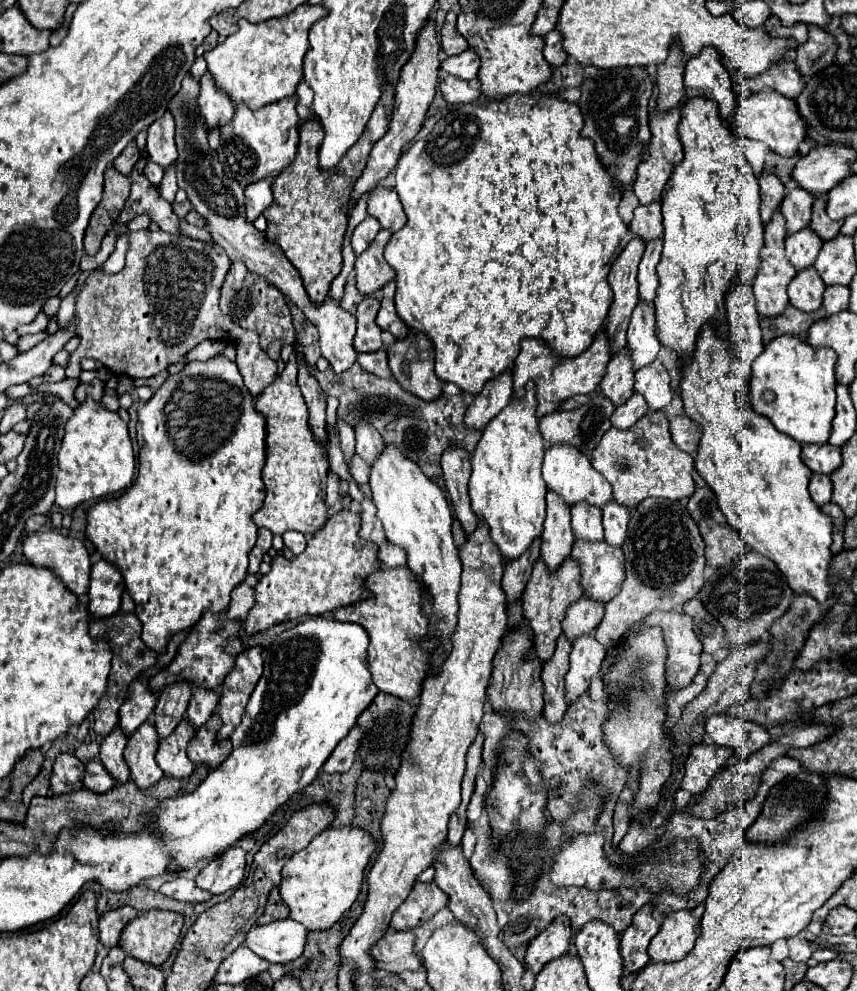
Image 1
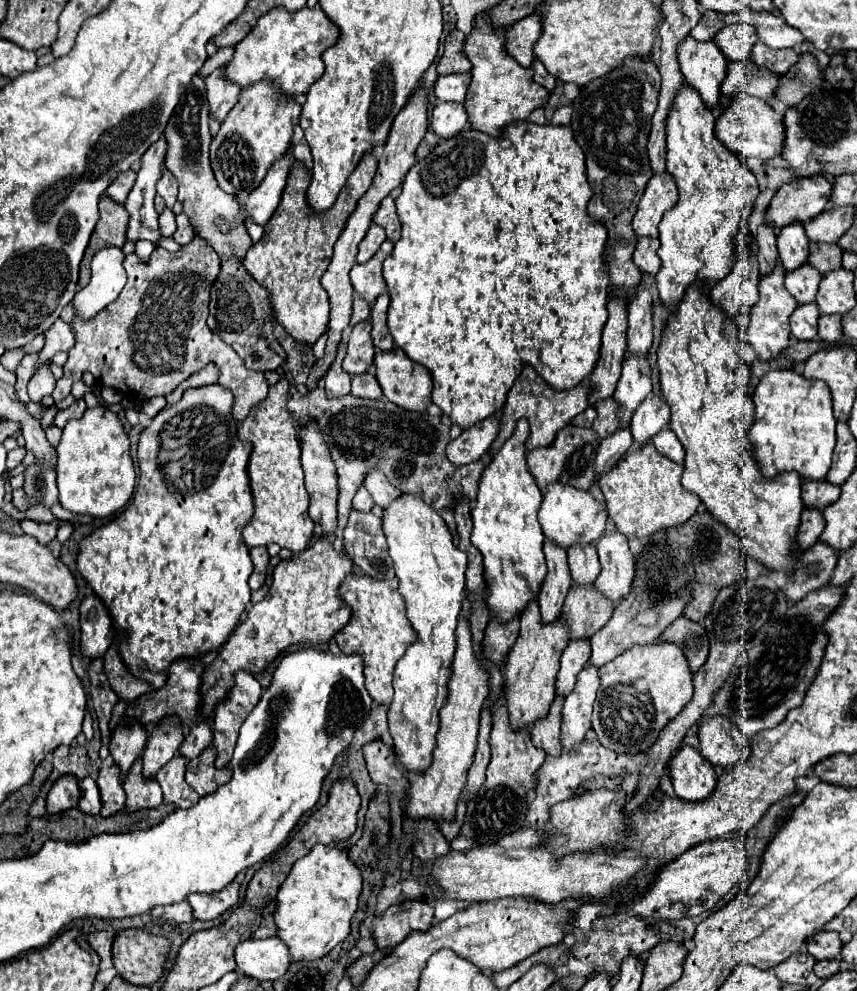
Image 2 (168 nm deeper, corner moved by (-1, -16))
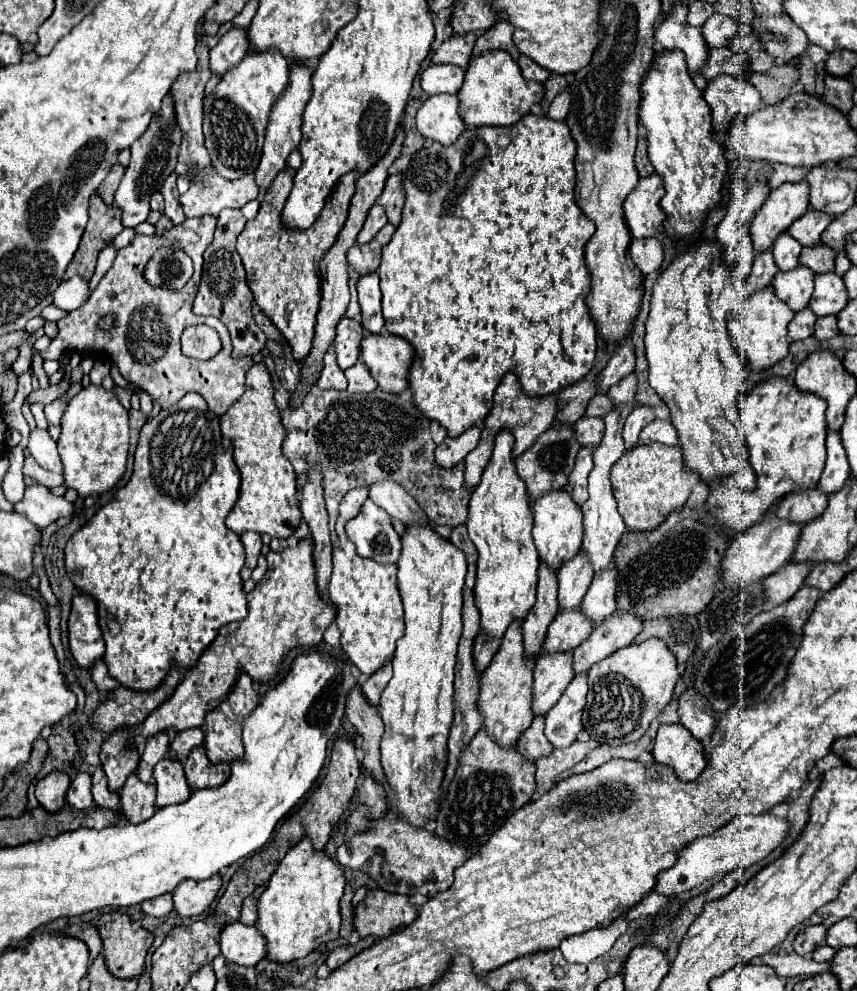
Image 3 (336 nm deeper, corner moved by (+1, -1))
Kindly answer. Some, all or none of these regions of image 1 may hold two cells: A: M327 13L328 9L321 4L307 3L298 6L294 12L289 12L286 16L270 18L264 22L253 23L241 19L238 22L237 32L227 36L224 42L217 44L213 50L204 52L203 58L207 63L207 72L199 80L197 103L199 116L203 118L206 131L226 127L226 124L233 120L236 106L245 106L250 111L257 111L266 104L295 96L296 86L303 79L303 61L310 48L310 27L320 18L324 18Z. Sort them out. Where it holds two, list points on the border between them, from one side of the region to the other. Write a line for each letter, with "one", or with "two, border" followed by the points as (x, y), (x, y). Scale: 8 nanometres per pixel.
A: two, border (207, 70), (214, 85), (235, 106)

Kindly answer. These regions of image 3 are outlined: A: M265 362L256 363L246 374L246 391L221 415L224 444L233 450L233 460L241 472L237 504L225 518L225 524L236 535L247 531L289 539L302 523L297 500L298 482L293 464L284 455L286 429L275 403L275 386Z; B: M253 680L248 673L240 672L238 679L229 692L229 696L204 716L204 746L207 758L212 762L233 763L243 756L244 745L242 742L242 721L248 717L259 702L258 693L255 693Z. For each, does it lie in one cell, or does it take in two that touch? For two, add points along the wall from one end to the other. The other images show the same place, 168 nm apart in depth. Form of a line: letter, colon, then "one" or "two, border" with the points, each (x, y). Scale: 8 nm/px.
A: one
B: one

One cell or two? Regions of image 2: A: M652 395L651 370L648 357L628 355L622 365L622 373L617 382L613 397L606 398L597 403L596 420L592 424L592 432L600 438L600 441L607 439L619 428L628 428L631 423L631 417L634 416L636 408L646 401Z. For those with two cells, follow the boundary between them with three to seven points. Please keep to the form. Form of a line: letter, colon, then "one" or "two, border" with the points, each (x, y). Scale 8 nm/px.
A: two, border (612, 397), (615, 402), (615, 414), (619, 427)

